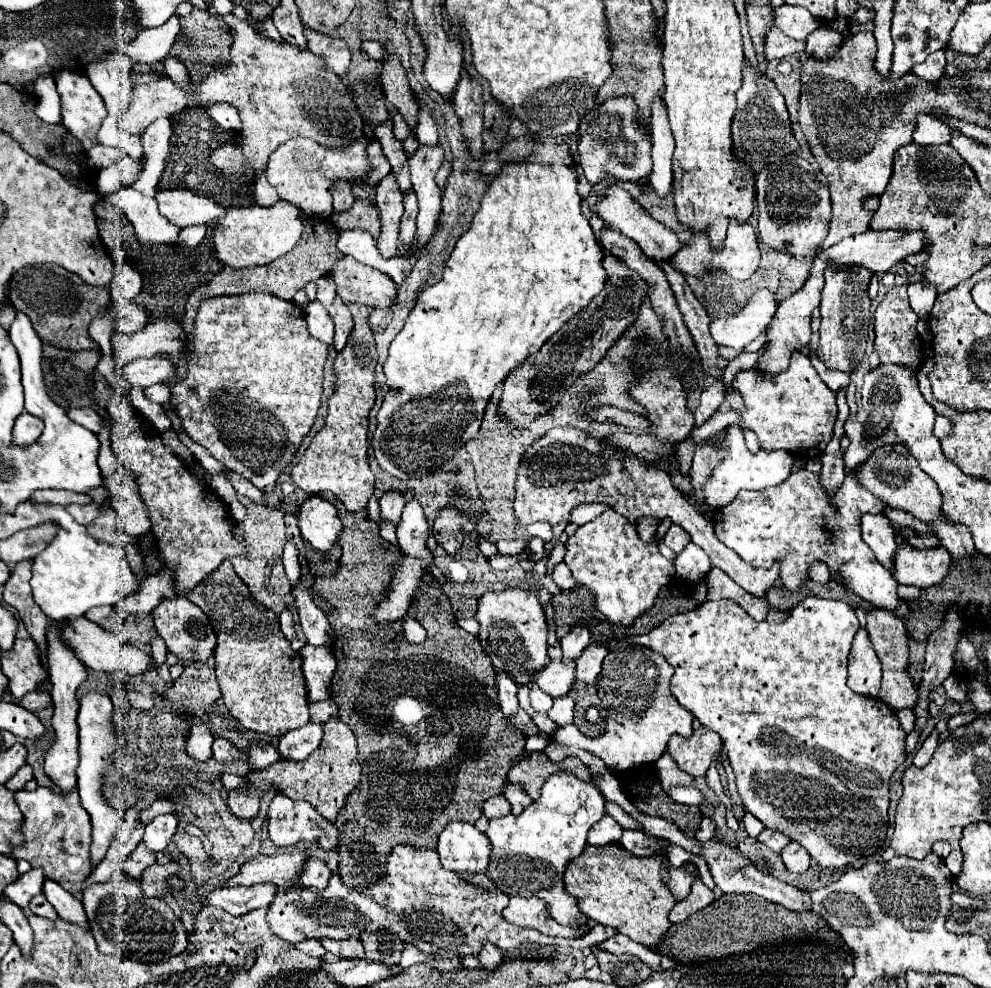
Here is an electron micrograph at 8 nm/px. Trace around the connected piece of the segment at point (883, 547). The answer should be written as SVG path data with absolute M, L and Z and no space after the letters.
M865 515L861 523L863 541L873 549L877 561L893 573L893 561L895 561L895 531L891 521L885 515Z

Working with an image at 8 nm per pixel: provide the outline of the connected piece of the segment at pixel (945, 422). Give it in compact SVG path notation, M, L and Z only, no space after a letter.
M937 415L937 421L935 421L935 427L933 427L933 435L937 439L943 439L951 433L951 421L945 417L945 415Z

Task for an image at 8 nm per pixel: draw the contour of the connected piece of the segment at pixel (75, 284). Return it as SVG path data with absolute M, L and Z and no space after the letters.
M31 265L11 277L9 299L17 311L31 319L33 329L43 343L67 351L83 351L97 349L97 343L89 337L87 327L89 321L109 305L111 289L85 285L85 281L81 281L77 275L57 265Z

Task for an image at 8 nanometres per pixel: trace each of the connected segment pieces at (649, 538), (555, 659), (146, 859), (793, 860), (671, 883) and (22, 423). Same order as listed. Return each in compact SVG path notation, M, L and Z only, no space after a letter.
M645 517L645 521L641 521L641 525L637 527L637 533L639 533L641 541L645 541L645 543L657 543L655 541L657 525L659 525L659 521L649 521L649 517Z
M549 647L551 663L535 673L535 683L551 697L567 695L575 683L575 661L563 663L561 649Z
M139 843L137 845L137 849L129 855L129 859L125 861L125 865L123 865L123 873L125 875L129 875L131 879L141 879L141 873L143 873L143 869L145 867L149 867L149 865L153 865L155 863L155 853L153 851L149 851L147 847L145 847L145 843Z
M791 841L781 851L781 859L783 859L787 871L791 871L791 873L805 873L809 869L809 865L811 865L809 853L805 853L805 849L801 849L801 845L797 845L795 841Z
M669 865L669 881L667 881L667 887L673 893L675 901L683 901L689 895L691 885L693 885L693 877L695 877L695 873L687 871L685 867L675 869L675 867Z
M21 413L21 417L17 417L15 427L13 427L13 443L15 445L31 445L39 439L39 435L43 433L43 425L39 417L33 417L31 413Z

